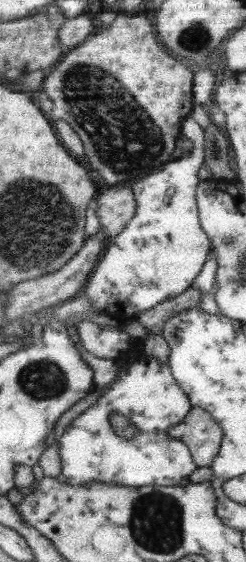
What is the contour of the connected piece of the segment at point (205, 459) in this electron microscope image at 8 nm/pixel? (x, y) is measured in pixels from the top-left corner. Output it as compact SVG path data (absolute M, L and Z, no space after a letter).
M193 406L185 421L169 429L169 435L189 448L196 468L210 467L220 450L223 431L211 414Z

